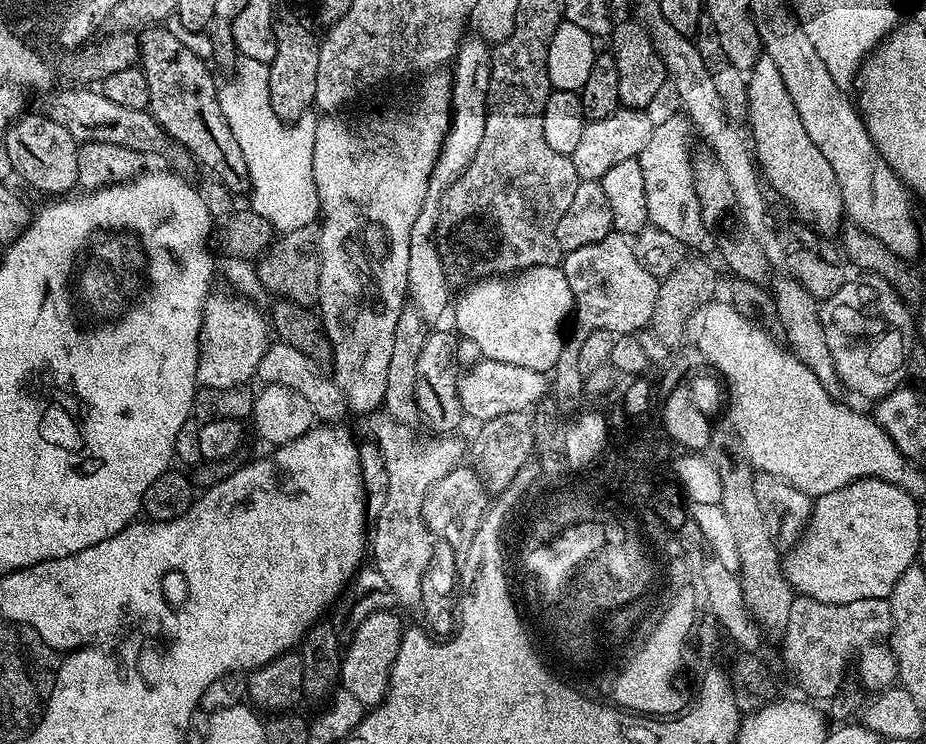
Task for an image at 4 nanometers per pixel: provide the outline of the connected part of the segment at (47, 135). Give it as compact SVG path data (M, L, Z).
M21 115L20 119L8 126L8 132L2 137L2 147L10 154L11 165L17 177L21 176L32 188L37 188L40 192L49 192L49 197L56 198L61 194L68 194L78 185L78 154L80 144L69 132L58 122L52 120L51 115L28 116Z

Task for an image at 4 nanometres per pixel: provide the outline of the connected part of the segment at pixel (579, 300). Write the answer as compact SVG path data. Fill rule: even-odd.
M613 231L602 242L578 246L562 260L562 271L572 291L574 320L581 333L610 330L617 334L636 334L652 323L654 302L660 280L634 258L631 239Z

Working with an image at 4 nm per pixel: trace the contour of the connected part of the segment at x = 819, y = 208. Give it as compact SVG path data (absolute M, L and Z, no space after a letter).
M763 54L757 56L747 78L746 124L747 127L752 127L750 148L760 176L771 191L773 188L796 211L801 225L811 228L824 238L828 238L831 232L839 233L846 217L838 178L834 178L834 169L830 167L830 162L826 162L822 150L814 146L810 134L806 134L802 127L802 118L798 118L798 110L794 110L794 102L782 82L782 74L778 74L778 66L774 66L774 58Z

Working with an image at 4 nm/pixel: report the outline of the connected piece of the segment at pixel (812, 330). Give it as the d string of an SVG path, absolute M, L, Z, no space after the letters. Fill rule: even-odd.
M780 275L771 281L770 291L778 310L780 332L785 336L783 339L790 351L808 367L810 374L822 382L826 391L831 396L839 397L842 392L840 375L834 366L834 358L830 358L830 346L826 346L826 330L822 330L820 321L820 304L791 275Z

